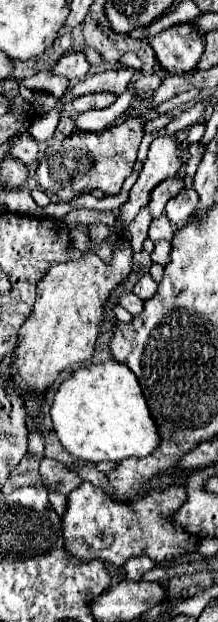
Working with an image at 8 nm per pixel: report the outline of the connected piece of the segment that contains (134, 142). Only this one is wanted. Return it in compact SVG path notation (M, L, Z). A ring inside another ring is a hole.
M126 118L124 122L102 130L102 134L74 130L66 140L46 148L44 156L38 160L38 184L44 192L56 194L62 202L70 202L92 190L102 190L104 194L118 194L124 180L132 174L136 150L144 136L144 124L146 120Z

